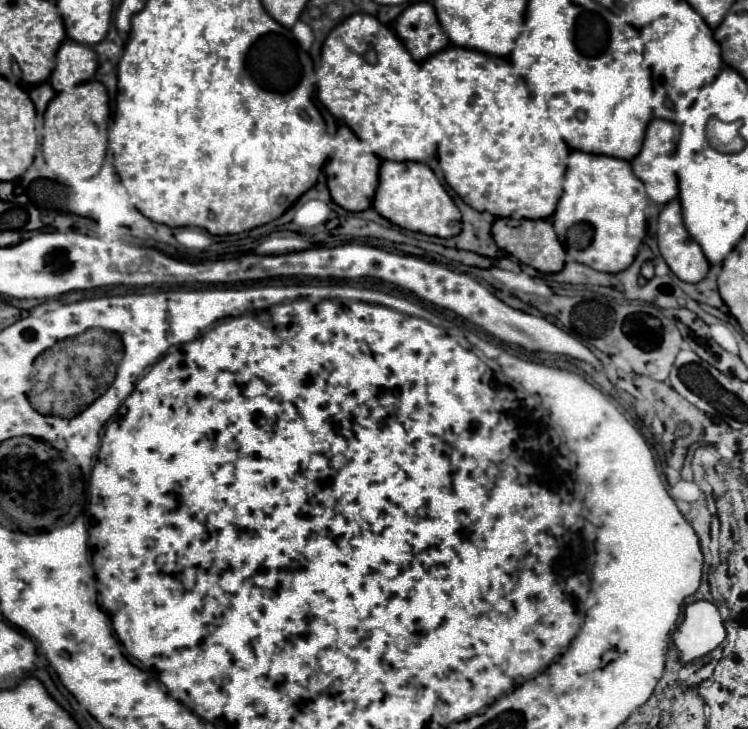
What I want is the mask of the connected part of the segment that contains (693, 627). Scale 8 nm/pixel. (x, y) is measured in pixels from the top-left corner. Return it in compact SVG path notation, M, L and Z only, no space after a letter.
M695 600L685 606L685 618L673 632L679 662L687 664L717 648L725 640L725 626L713 602Z

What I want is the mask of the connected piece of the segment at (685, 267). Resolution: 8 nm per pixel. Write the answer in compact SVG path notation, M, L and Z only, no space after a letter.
M677 198L667 202L659 214L657 242L661 256L677 278L683 282L701 282L707 276L709 262L701 246L689 236Z

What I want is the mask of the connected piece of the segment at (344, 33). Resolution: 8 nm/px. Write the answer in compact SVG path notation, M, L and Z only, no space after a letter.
M351 14L351 18L345 18L339 26L335 26L323 42L321 62L317 68L317 98L335 118L345 122L365 144L369 144L379 158L395 162L427 162L435 154L437 144L443 138L443 130L437 118L429 116L421 102L423 96L417 76L419 64L411 58L393 30L371 14Z

